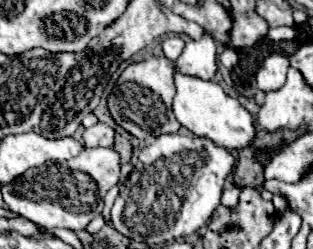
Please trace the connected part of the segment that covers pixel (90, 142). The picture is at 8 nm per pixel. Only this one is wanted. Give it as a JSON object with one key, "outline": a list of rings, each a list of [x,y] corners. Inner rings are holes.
{"outline":[[[96,123],[84,131],[86,147],[112,147],[114,145],[114,129],[106,123]]]}

